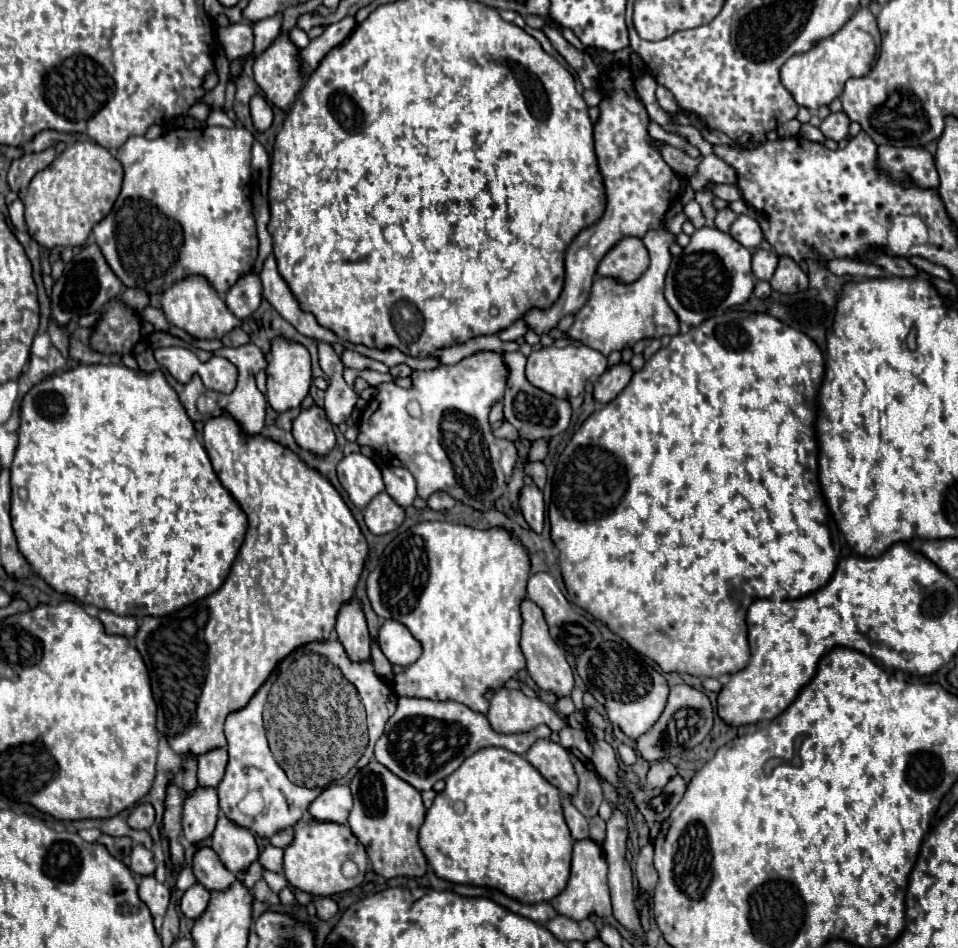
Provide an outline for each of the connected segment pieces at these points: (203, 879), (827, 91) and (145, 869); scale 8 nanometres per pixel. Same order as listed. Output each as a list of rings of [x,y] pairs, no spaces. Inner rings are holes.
[[[198,848],[194,854],[194,874],[200,884],[216,892],[226,892],[236,882],[236,876],[224,868],[212,848]]]
[[[860,8],[834,36],[822,40],[816,48],[808,50],[806,54],[788,58],[780,70],[780,80],[798,106],[816,112],[820,106],[828,106],[842,94],[846,80],[866,76],[872,70],[878,50],[880,32],[876,26],[876,18],[870,12],[870,8]]]
[[[134,846],[132,854],[130,854],[132,866],[130,870],[136,876],[152,876],[156,870],[156,862],[154,862],[154,854],[150,850],[146,850],[144,846]]]

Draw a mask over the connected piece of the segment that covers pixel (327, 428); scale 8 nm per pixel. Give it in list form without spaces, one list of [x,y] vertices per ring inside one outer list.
[[[318,406],[298,414],[292,426],[292,434],[302,450],[310,450],[316,456],[326,456],[336,442],[334,428],[326,420],[326,412]]]

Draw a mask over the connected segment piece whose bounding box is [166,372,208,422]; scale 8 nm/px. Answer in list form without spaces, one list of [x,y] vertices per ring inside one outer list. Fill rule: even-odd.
[[[166,372],[166,378],[168,378],[168,384],[170,384],[170,386],[176,390],[176,394],[180,396],[180,402],[184,404],[184,408],[186,408],[190,420],[192,420],[192,422],[206,422],[208,416],[200,414],[198,408],[196,408],[196,400],[198,400],[198,396],[200,396],[200,378],[192,380],[190,384],[178,384],[168,372]]]

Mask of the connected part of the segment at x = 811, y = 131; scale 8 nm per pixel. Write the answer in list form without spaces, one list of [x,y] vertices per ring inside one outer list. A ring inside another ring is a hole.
[[[810,123],[802,124],[800,134],[808,140],[817,143],[824,143],[826,140],[821,130]]]

